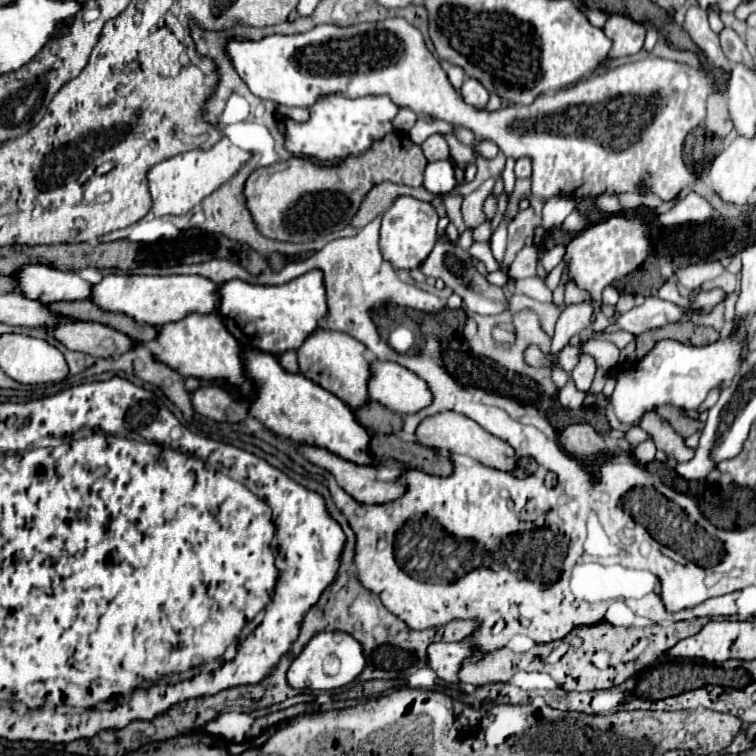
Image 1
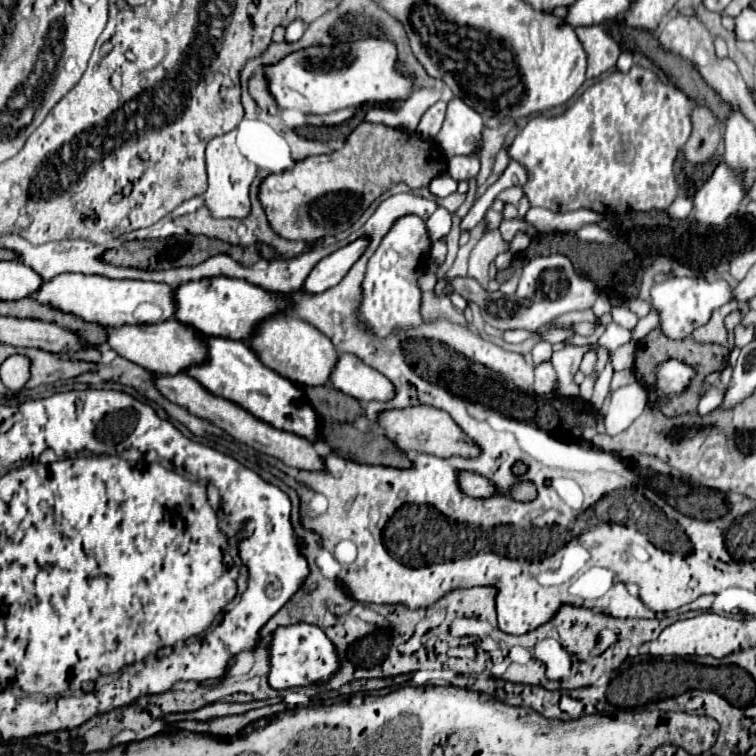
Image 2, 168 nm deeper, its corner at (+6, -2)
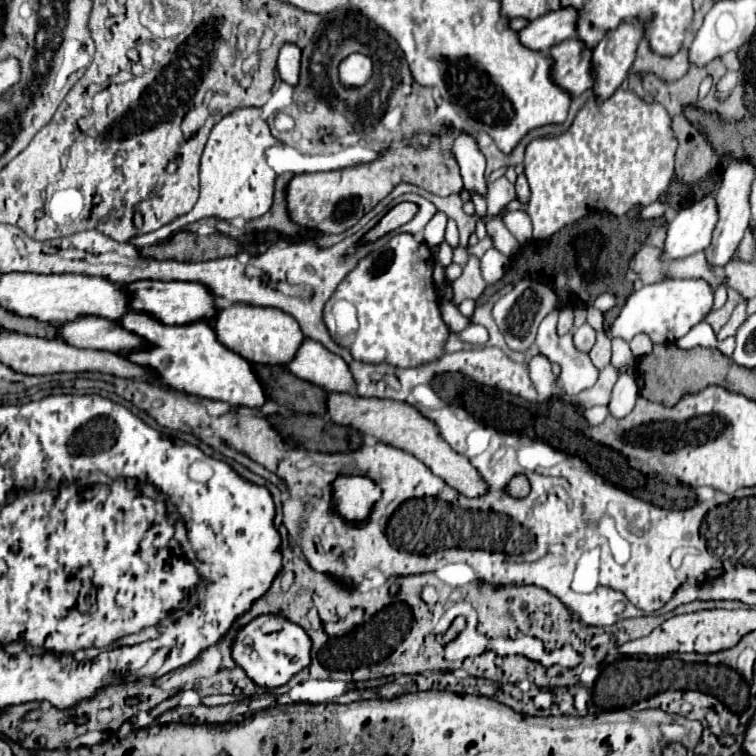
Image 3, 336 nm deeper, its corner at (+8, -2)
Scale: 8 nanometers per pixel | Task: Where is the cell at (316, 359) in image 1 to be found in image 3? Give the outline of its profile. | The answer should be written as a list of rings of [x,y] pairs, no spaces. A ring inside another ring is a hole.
[[[232,304],[230,308],[220,310],[214,330],[226,348],[234,350],[248,362],[266,366],[288,366],[288,360],[296,356],[296,348],[300,348],[300,344],[306,340],[306,336],[300,332],[300,324],[296,324],[296,320],[286,312],[278,308],[258,308],[246,304]]]

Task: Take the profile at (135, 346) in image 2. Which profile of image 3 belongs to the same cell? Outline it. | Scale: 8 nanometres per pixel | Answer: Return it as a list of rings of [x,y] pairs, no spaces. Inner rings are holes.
[[[86,316],[74,322],[62,324],[62,338],[76,348],[92,348],[124,354],[128,348],[140,348],[140,336],[132,336],[132,332],[124,332],[118,322]]]

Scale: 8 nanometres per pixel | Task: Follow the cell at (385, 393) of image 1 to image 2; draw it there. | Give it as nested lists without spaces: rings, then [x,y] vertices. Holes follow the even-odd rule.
[[[338,354],[336,366],[330,374],[330,384],[356,398],[356,400],[390,400],[394,396],[394,386],[386,376],[374,372],[374,368],[366,366],[354,354]]]

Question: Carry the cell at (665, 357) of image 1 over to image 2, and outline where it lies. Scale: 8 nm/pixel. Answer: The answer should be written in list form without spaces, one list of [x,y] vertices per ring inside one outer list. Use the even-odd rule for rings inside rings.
[[[668,360],[662,366],[658,366],[656,376],[658,376],[658,388],[650,392],[650,400],[680,394],[686,388],[686,384],[694,378],[694,370],[678,360]]]

